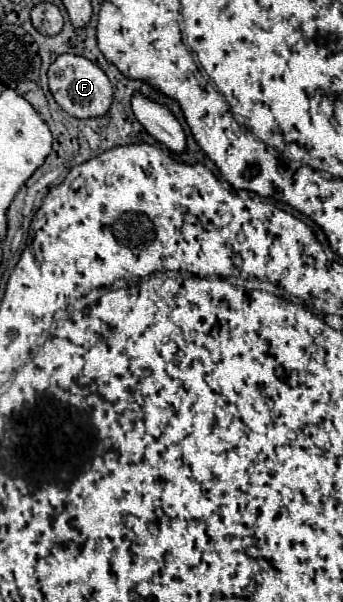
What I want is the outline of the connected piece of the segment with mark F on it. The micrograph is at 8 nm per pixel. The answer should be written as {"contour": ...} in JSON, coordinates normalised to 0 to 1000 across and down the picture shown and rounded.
{"contour":[[[175,91],[140,115],[140,131],[146,131],[146,151],[163,164],[163,171],[210,194],[227,198],[268,198],[268,194],[297,194],[315,188],[327,174],[327,158],[332,145],[303,125],[303,118],[257,101],[251,95],[233,91]]]}

